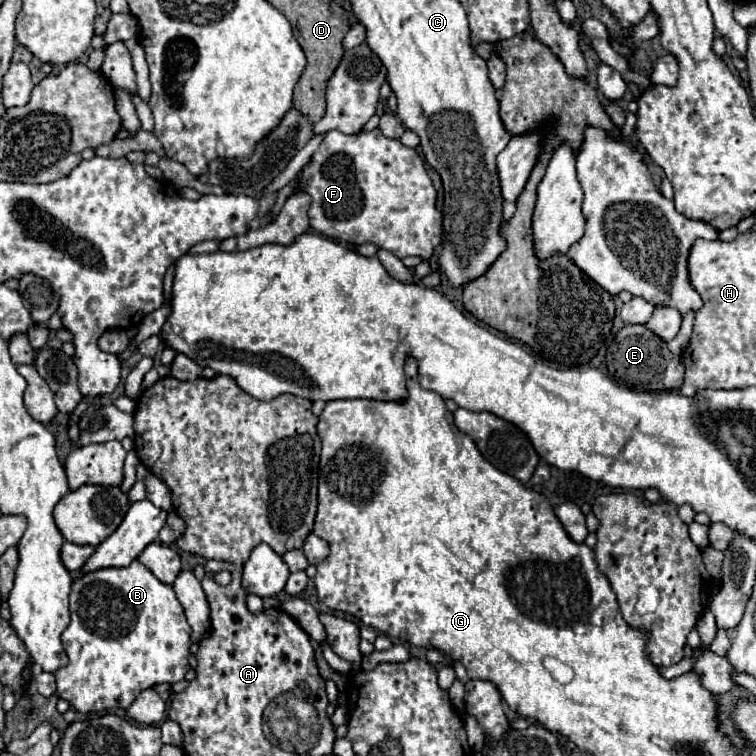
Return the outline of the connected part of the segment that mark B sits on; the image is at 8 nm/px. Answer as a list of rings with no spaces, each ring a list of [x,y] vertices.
[[[133,560],[125,568],[99,568],[85,572],[73,582],[71,590],[71,624],[61,634],[63,648],[69,656],[67,668],[55,672],[57,696],[67,700],[81,714],[101,714],[127,708],[133,696],[157,684],[175,684],[189,670],[191,628],[171,586],[159,582],[149,568]]]

